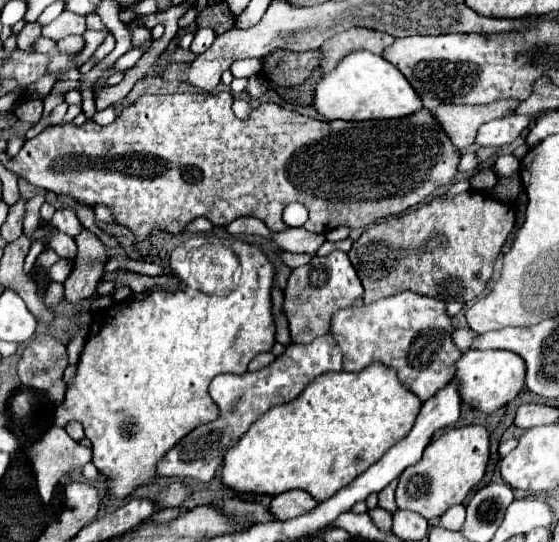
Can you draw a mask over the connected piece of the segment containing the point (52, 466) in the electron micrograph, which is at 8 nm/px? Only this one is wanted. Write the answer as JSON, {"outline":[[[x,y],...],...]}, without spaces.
{"outline":[[[52,426],[29,450],[28,456],[36,467],[38,493],[44,503],[50,501],[56,483],[70,471],[84,467],[92,459],[92,451],[78,445],[64,428]]]}

